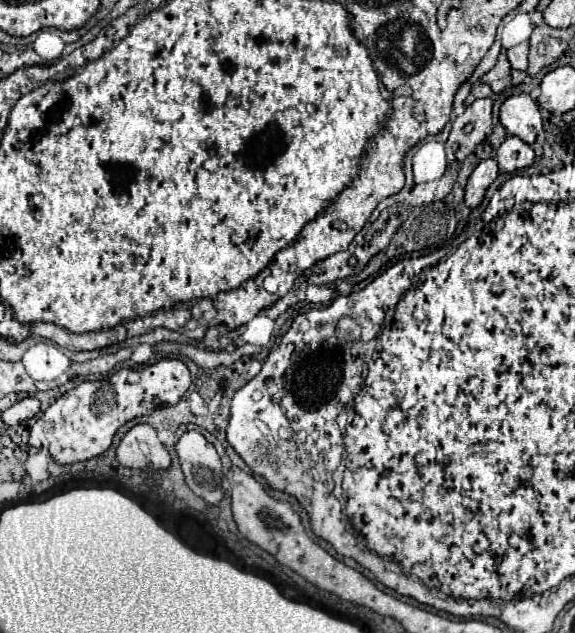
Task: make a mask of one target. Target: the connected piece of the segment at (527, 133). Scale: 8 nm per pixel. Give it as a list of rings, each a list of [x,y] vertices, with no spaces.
[[[513,95],[501,105],[501,123],[503,127],[533,145],[537,133],[543,129],[543,121],[539,115],[539,105],[529,95]]]

